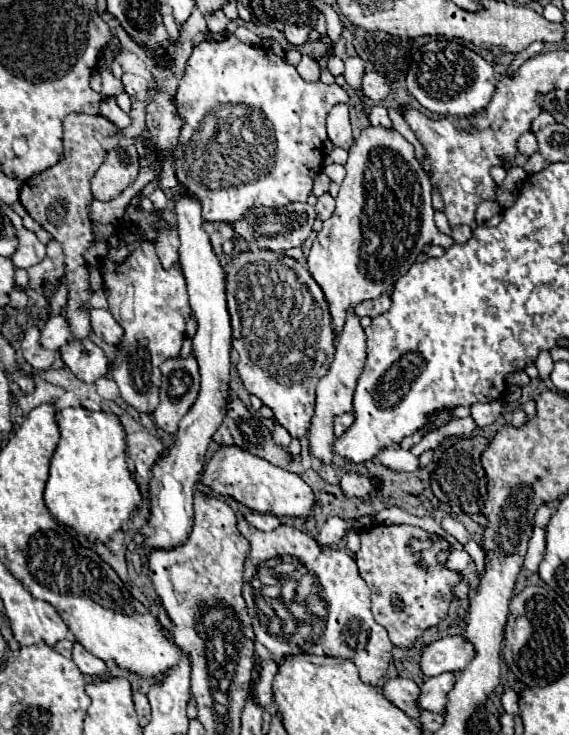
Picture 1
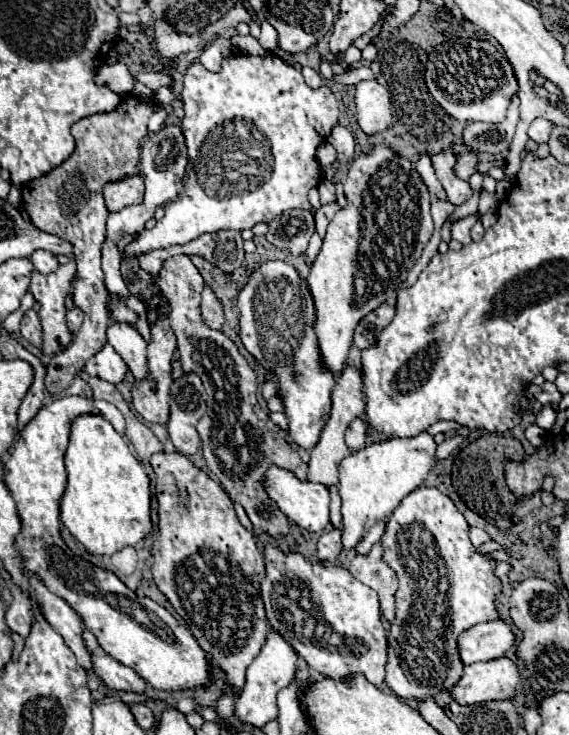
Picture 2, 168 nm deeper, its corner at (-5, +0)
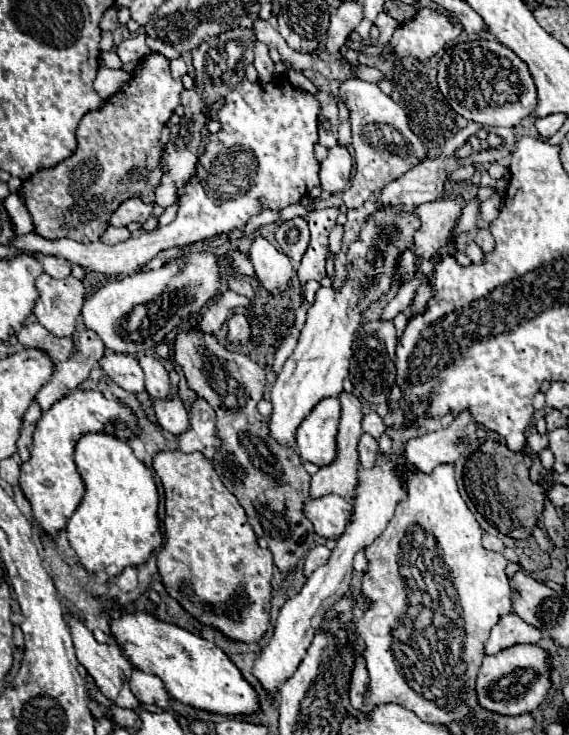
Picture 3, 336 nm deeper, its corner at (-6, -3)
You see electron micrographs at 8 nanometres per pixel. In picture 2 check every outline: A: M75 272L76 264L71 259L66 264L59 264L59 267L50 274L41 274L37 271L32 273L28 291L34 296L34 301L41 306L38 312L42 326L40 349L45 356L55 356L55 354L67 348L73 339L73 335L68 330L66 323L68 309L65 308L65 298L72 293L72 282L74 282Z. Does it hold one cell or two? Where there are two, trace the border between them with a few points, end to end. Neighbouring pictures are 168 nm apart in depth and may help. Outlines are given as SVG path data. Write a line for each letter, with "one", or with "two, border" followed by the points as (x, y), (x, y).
A: one

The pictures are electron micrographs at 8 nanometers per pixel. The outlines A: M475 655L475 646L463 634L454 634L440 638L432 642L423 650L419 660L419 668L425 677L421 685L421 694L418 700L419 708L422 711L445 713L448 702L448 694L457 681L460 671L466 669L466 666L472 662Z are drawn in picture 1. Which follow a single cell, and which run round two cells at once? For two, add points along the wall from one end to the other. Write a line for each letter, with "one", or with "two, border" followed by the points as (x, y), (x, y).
A: two, border (457, 673), (455, 671), (443, 671), (437, 675), (425, 677)

